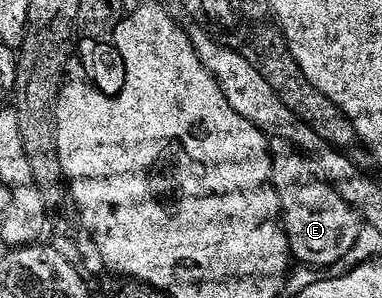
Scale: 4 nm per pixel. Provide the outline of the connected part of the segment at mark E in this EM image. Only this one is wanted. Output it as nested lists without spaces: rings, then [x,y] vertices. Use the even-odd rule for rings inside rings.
[[[271,137],[268,151],[272,155],[272,184],[278,193],[291,258],[301,259],[312,267],[339,264],[362,230],[359,213],[349,203],[342,201],[340,194],[316,174],[311,162],[294,145],[290,145],[290,141]]]

